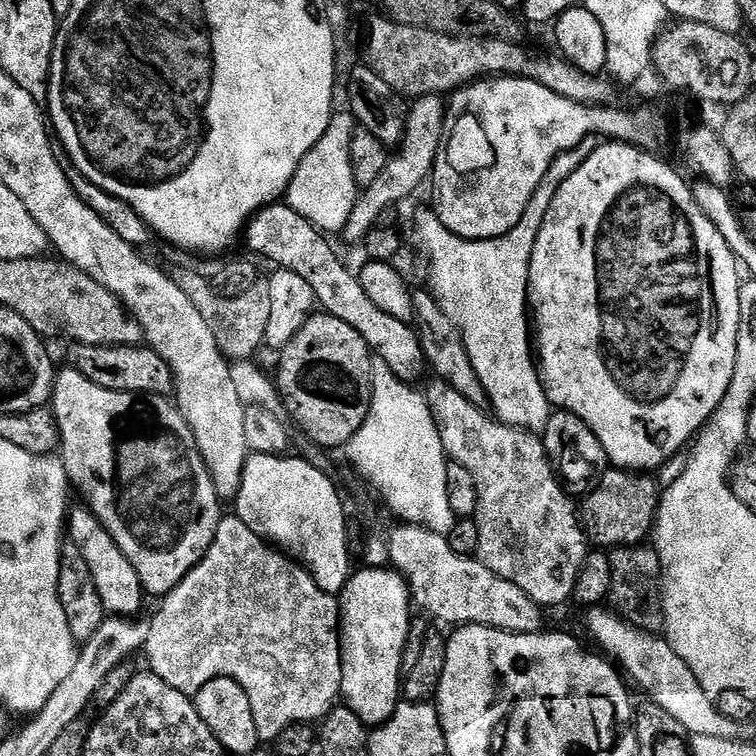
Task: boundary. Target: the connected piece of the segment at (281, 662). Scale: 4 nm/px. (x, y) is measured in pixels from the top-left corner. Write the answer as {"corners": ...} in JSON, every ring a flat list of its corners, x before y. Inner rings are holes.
{"corners":[[228,514,228,517,217,526,216,537,213,538,212,545,210,544,211,540,199,562,186,574,186,578,182,578,182,582,178,582,176,589,163,597,161,604,164,605,157,610,152,624,147,625,146,653,148,652,148,664,152,667,149,668,151,675,185,694,194,694,214,678,229,676,250,698,250,706,256,719,256,735,261,741,275,741,276,736,282,734,282,730,286,730,291,724,308,724,313,722,312,720,320,719,323,721,333,711,332,703,341,695,340,659,334,651,333,641,331,639,328,641,328,635,330,637,333,635,334,624,331,619,323,620,323,616,328,612,329,593,323,592,295,560,261,540,258,534,254,534,254,530,250,530,250,526,243,524,234,514]]}

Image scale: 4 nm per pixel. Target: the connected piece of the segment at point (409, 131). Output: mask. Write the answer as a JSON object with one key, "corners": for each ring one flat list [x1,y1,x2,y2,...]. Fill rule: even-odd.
{"corners":[[439,95,422,96,411,105,407,114,405,134,395,151,396,156,394,154,389,159,386,170,382,171,372,184,365,187,349,216,344,229,345,235,358,240,363,239,383,219,387,210,400,205,398,203,408,199,429,179,446,132,446,124,444,128,443,122,444,106,440,100]]}

